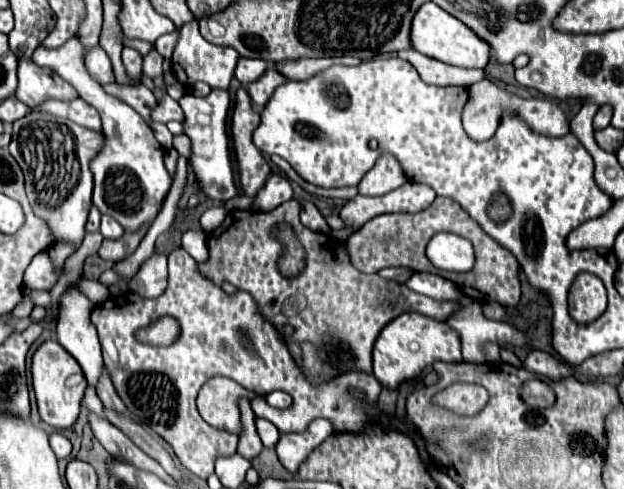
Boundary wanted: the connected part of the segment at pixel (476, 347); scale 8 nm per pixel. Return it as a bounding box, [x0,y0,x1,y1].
[447,297,527,363]

